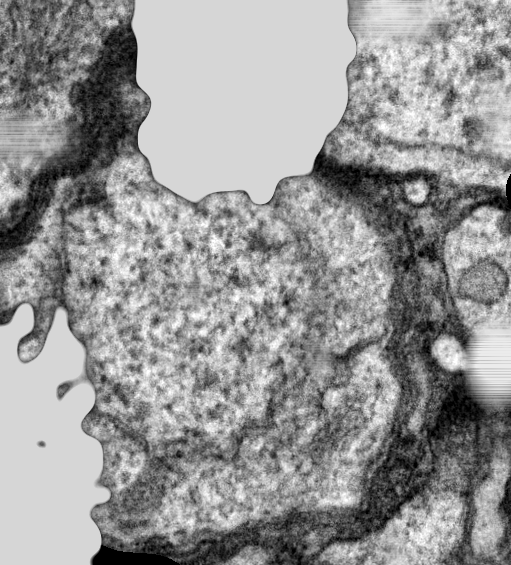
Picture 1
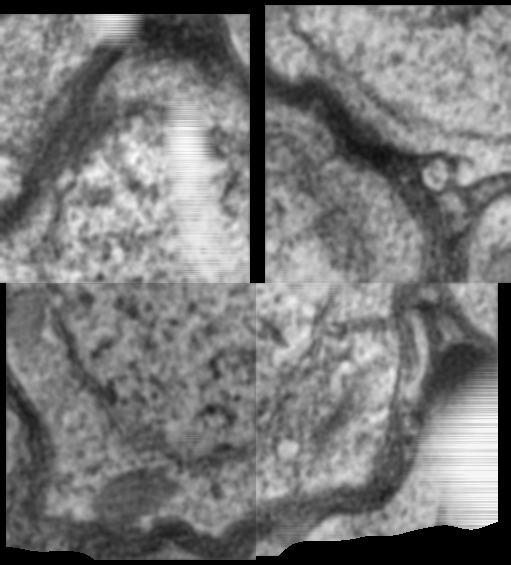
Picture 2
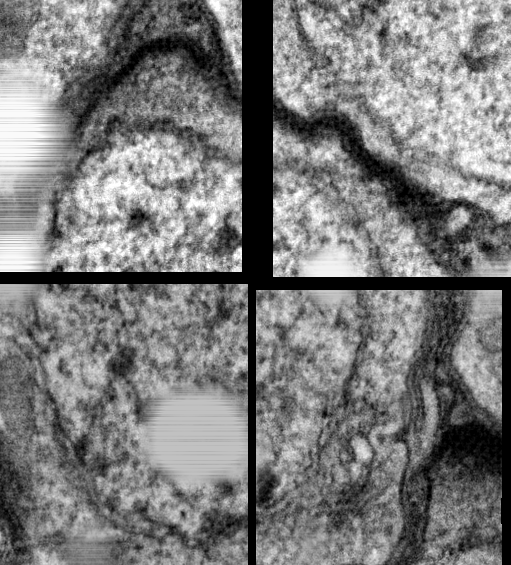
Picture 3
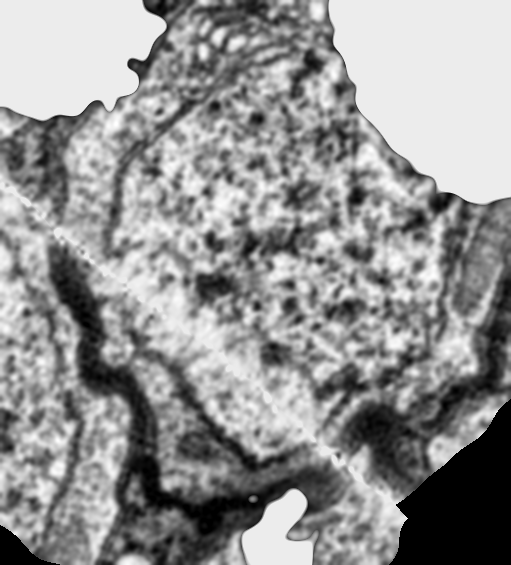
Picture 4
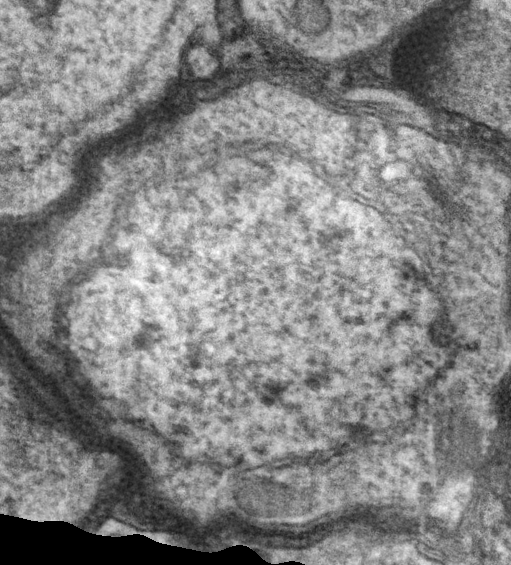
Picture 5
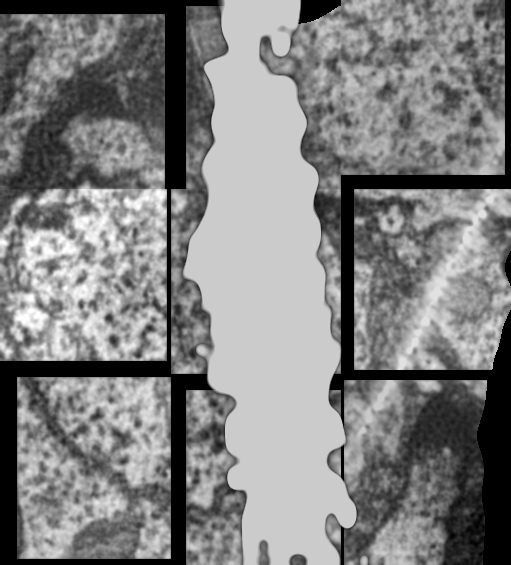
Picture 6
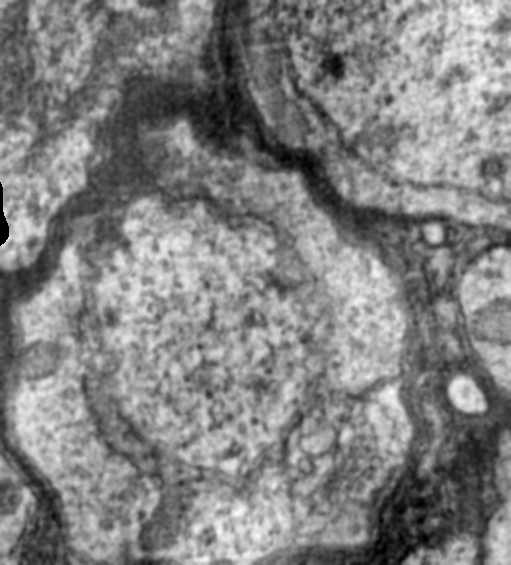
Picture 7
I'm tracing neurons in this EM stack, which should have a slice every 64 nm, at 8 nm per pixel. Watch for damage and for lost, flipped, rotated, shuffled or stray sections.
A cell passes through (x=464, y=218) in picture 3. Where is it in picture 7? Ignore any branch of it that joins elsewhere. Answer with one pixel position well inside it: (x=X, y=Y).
(x=434, y=232)

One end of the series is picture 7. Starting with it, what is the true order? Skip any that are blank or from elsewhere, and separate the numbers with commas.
7, 1, 6, 2, 5, 3, 4

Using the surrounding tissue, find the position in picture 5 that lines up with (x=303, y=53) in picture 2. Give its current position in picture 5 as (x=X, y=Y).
(x=54, y=165)

